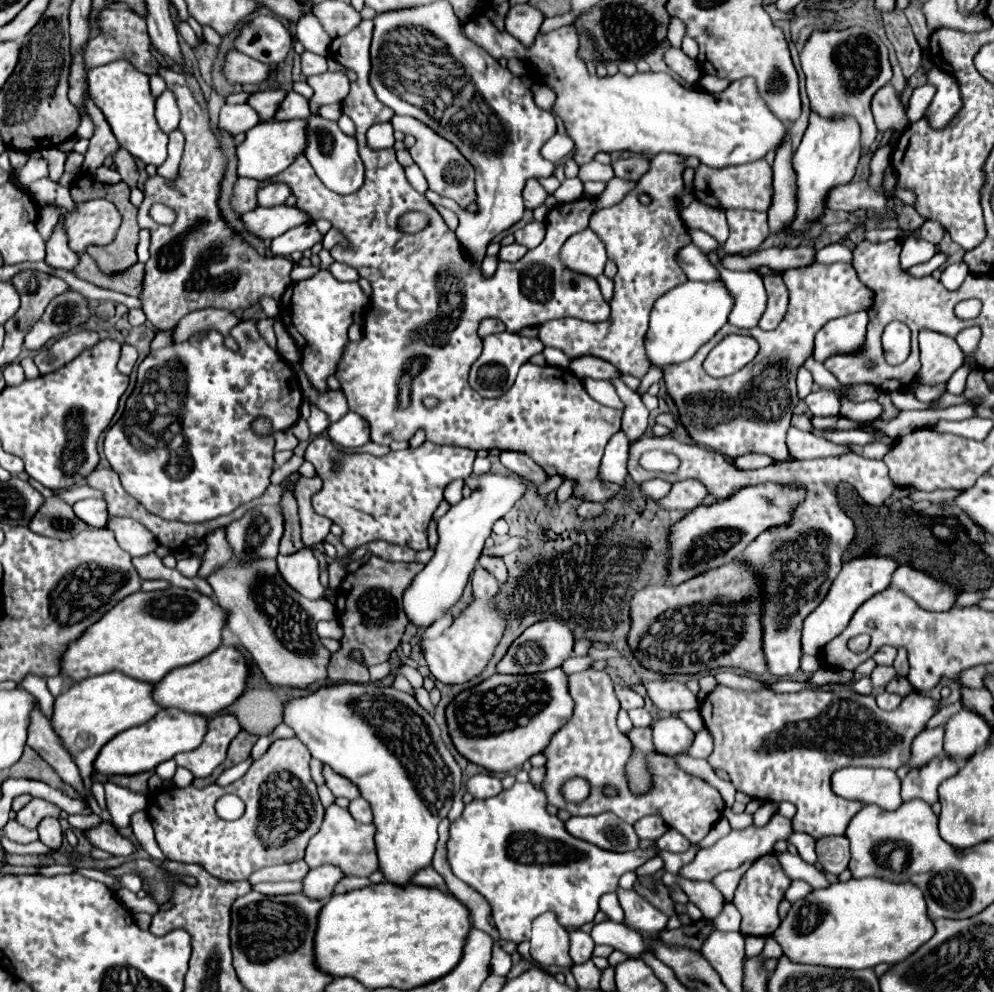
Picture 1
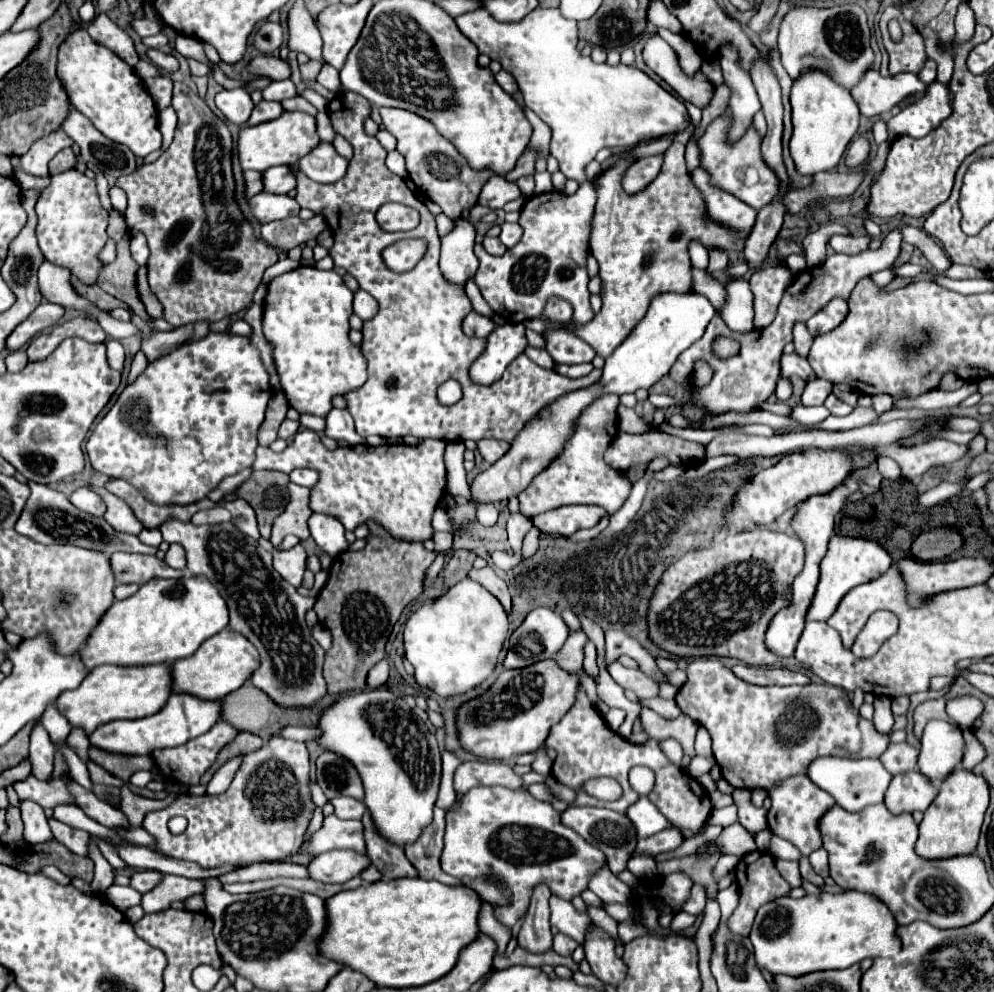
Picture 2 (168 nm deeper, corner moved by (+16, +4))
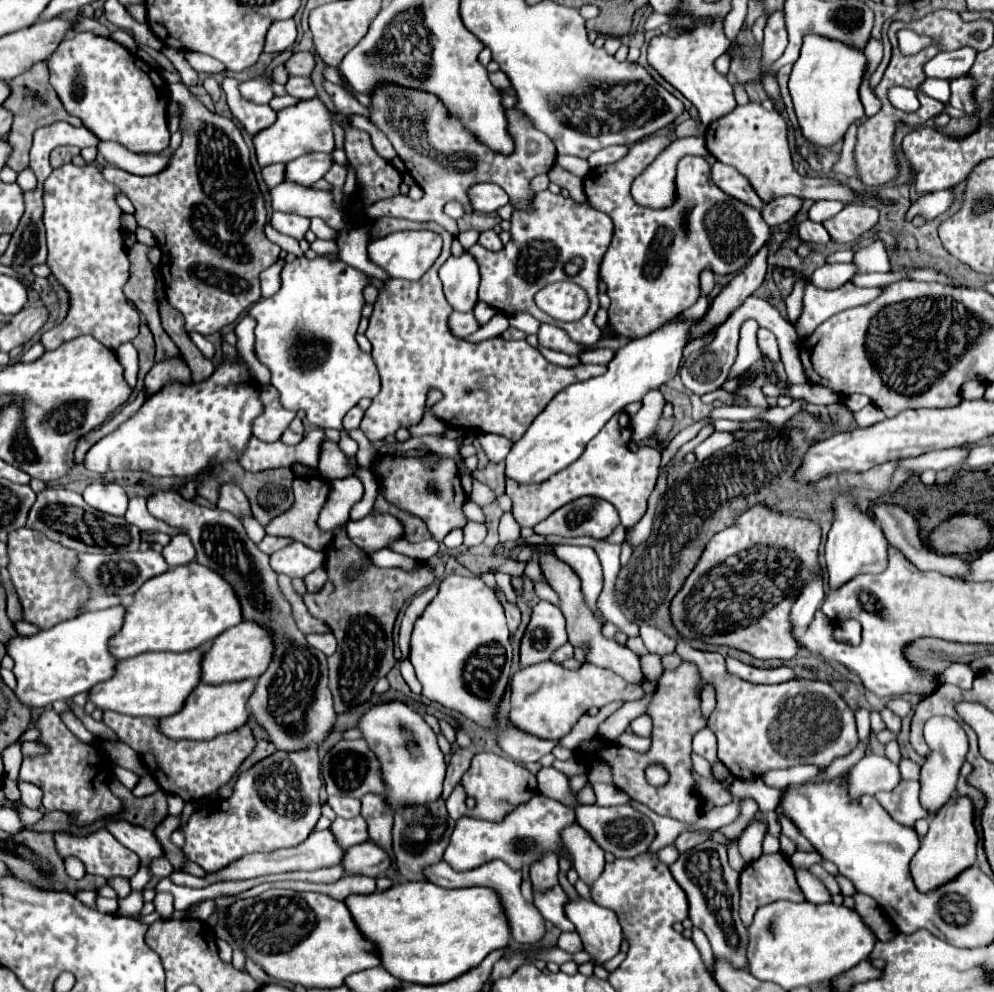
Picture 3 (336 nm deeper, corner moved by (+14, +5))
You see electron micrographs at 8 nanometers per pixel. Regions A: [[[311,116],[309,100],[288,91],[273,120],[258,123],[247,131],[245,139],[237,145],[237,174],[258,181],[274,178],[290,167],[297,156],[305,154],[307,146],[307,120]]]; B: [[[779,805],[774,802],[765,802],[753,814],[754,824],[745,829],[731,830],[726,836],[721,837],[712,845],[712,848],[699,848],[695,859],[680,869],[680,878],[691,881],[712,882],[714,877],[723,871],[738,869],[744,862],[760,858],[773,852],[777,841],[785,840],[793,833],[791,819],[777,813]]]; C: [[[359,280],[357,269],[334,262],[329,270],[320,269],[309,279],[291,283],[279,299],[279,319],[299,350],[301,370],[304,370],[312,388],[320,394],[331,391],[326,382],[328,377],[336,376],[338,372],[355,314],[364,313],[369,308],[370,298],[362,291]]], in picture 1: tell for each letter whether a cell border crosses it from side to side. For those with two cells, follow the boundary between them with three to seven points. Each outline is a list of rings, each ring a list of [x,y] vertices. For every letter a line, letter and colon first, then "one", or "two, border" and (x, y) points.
A: two, border (273, 120), (290, 119), (306, 120)
B: two, border (776, 811), (766, 823), (761, 826), (753, 825)
C: two, border (329, 270), (337, 279), (357, 282)

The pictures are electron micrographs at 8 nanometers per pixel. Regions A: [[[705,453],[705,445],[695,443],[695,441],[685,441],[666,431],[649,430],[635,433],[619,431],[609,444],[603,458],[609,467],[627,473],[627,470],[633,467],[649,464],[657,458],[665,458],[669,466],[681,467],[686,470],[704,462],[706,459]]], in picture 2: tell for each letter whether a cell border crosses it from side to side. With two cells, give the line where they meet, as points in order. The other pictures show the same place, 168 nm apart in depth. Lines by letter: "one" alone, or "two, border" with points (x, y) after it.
A: one

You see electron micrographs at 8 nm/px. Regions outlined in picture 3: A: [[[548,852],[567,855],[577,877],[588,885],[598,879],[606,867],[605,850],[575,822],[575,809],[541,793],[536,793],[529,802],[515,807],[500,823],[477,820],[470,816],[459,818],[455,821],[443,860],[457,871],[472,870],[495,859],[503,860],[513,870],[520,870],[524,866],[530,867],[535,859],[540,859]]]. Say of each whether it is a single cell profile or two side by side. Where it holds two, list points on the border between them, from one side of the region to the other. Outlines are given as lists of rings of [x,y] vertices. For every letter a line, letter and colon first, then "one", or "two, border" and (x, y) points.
A: two, border (574, 820), (559, 832), (561, 844), (566, 854)

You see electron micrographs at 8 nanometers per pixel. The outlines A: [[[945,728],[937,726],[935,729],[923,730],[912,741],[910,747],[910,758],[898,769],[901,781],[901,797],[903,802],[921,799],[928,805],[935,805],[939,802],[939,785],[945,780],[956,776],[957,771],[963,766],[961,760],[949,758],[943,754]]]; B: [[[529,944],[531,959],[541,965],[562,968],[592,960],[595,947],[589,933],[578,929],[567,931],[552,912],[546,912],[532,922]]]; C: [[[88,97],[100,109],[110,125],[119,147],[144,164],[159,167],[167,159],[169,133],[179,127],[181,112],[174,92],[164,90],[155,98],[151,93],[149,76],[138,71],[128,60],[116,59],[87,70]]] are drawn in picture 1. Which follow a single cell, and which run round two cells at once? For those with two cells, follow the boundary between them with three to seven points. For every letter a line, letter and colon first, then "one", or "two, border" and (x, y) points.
A: two, border (943, 754), (920, 767), (912, 769), (903, 780)
B: two, border (569, 932), (568, 952), (573, 963)
C: two, border (156, 98), (154, 115), (157, 124), (168, 134)

